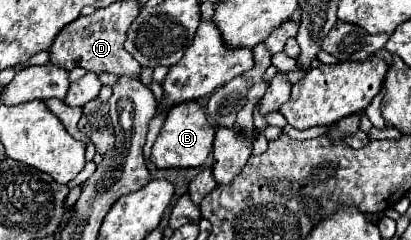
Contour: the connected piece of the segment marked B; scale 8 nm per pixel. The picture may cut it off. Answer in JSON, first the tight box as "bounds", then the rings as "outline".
{"bounds":[151,102,215,168],"outline":[[[185,102],[175,106],[175,110],[171,110],[165,118],[165,124],[153,144],[151,150],[151,162],[157,168],[191,168],[191,166],[201,166],[213,146],[213,136],[215,130],[213,126],[207,122],[203,108],[199,106],[199,102]]]}

